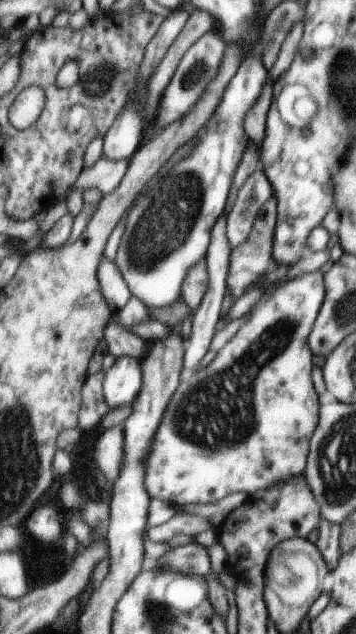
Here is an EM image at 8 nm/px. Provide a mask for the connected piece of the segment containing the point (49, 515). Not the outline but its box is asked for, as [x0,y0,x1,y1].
[26,506,64,544]

